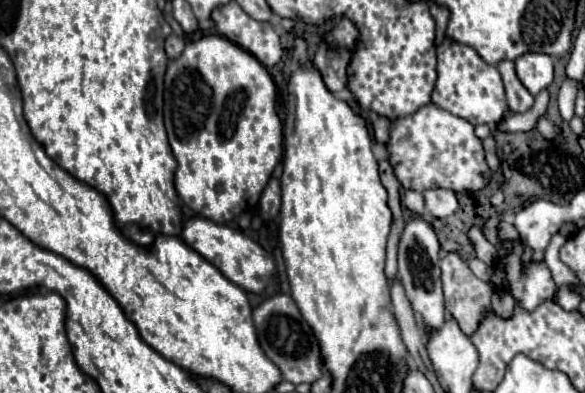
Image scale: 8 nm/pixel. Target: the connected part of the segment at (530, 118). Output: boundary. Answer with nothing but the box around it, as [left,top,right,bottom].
[496,90,548,132]

